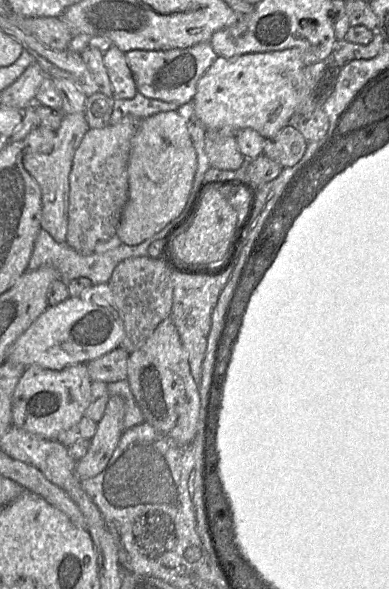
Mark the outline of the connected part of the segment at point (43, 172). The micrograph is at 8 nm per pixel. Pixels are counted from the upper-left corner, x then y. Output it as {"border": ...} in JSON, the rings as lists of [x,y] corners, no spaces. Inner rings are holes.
{"border":[[[84,113],[65,114],[55,133],[55,145],[49,154],[27,153],[24,168],[35,179],[41,190],[41,227],[58,243],[66,243],[69,203],[69,175],[74,154],[89,130]]]}

